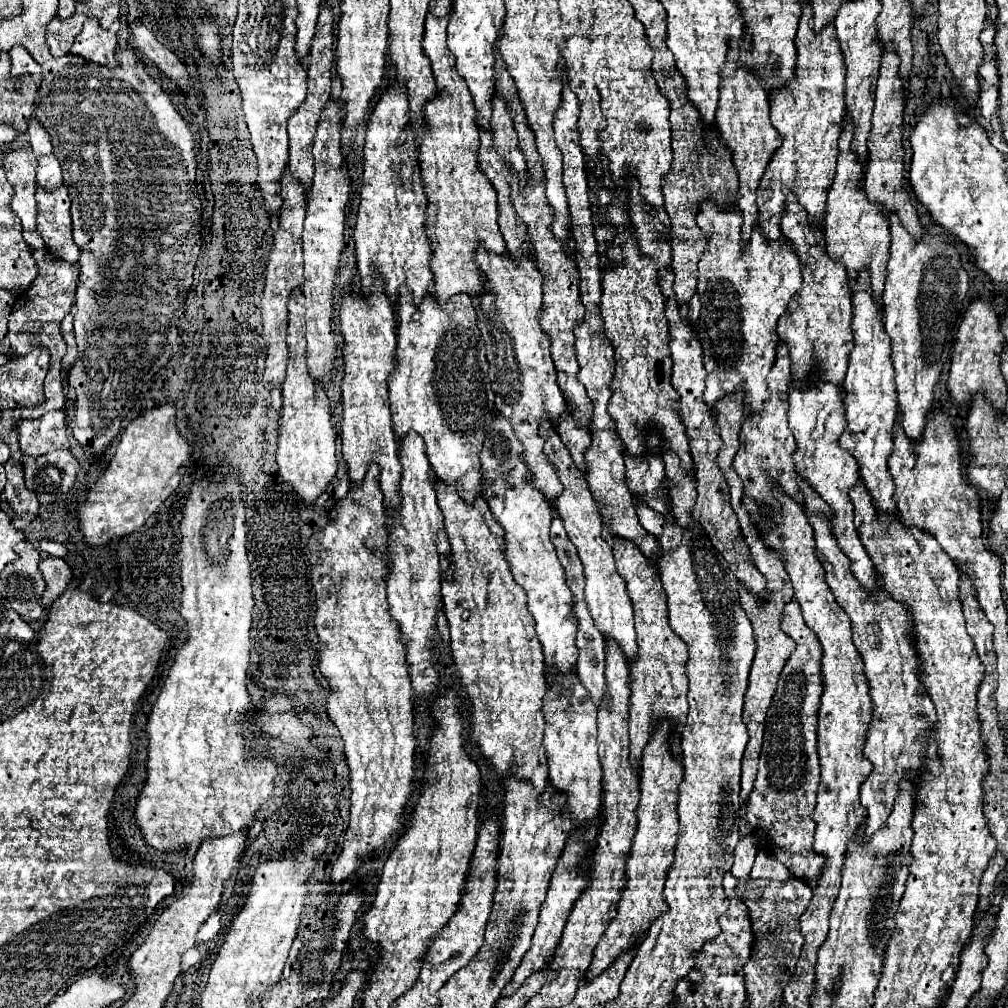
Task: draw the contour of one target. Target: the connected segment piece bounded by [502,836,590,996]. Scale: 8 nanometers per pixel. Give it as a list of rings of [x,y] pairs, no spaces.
[[[570,836],[570,838],[568,838],[566,848],[564,848],[562,856],[560,856],[560,862],[558,862],[558,866],[556,866],[556,870],[554,870],[554,874],[552,874],[548,896],[546,896],[546,900],[544,900],[544,904],[542,904],[542,908],[540,908],[540,922],[538,922],[536,932],[534,932],[534,938],[532,938],[532,948],[524,954],[522,964],[520,964],[518,970],[514,972],[512,980],[506,984],[502,996],[512,994],[516,988],[522,986],[522,982],[524,982],[532,972],[544,968],[544,966],[552,960],[554,950],[558,948],[558,940],[560,940],[560,936],[562,936],[564,924],[566,924],[566,920],[568,920],[568,916],[570,916],[570,912],[572,912],[574,900],[578,900],[582,888],[586,886],[586,872],[588,872],[590,864],[586,864],[586,868],[584,868],[582,874],[580,874],[580,872],[574,872],[574,864],[578,864],[578,860],[588,854],[588,848],[590,848],[588,844],[578,842],[578,836]]]

